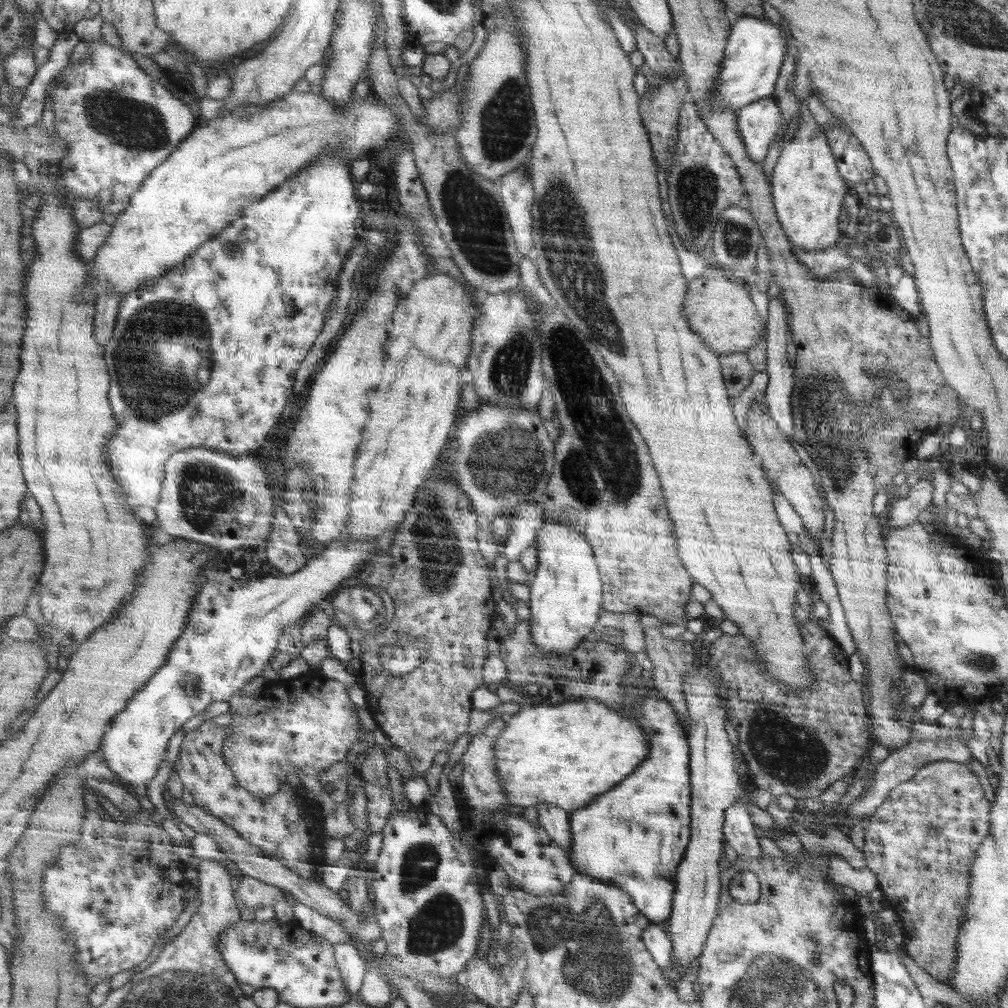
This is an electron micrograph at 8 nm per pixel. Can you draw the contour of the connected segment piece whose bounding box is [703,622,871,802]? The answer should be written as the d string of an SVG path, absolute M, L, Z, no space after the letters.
M815 622L801 624L805 630L805 648L803 652L807 654L809 668L813 668L817 676L815 688L805 694L803 698L791 696L785 686L779 682L771 680L769 676L763 674L761 666L755 662L753 648L747 640L741 636L721 636L709 648L705 650L705 666L715 672L715 682L717 682L717 694L723 700L723 708L729 716L729 724L737 732L739 738L739 750L743 752L747 760L747 772L753 776L753 788L767 790L773 798L779 798L783 794L793 796L795 802L799 800L809 800L809 798L819 798L831 784L837 780L845 778L851 774L853 764L867 756L867 746L869 746L869 732L867 722L865 722L865 712L861 704L861 690L857 684L849 678L847 672L847 658L833 642L825 628Z

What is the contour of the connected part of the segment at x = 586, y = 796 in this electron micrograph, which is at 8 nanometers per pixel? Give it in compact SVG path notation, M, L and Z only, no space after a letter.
M581 698L581 700L573 700L573 702L565 702L565 704L549 704L549 700L545 700L539 706L535 704L535 706L523 708L519 714L511 716L507 722L509 722L509 728L497 740L497 752L499 752L499 772L505 778L505 788L509 788L509 798L513 800L515 806L519 804L519 806L525 806L527 808L527 806L537 806L541 802L547 802L547 804L553 804L553 806L561 806L567 812L579 812L581 808L585 808L591 802L591 798L595 798L595 794L601 794L601 792L611 790L611 784L621 782L627 774L631 774L651 754L651 740L649 740L647 732L641 726L637 728L631 718L623 718L617 712L609 710L607 706L599 704L597 700L589 700L589 698Z

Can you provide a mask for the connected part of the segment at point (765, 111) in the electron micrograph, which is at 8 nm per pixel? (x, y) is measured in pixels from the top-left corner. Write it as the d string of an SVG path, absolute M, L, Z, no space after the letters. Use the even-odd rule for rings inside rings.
M763 96L761 100L747 104L745 108L737 110L737 118L743 142L749 148L749 158L763 164L769 144L775 140L779 126L785 122L775 98Z

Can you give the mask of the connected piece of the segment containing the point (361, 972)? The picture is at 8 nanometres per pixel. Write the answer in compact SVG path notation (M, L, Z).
M351 938L345 942L337 942L337 964L341 966L341 974L345 974L345 984L349 984L351 992L361 992L365 984L365 976L369 972L367 960L359 954L359 948L351 944Z

